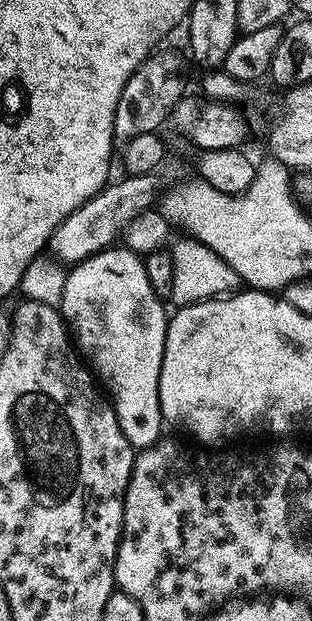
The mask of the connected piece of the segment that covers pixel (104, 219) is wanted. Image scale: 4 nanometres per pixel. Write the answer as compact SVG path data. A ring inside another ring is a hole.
M136 174L123 177L123 182L111 181L109 185L98 191L93 198L89 198L76 212L68 217L55 228L50 235L48 248L55 257L66 264L77 264L90 257L91 254L99 254L107 249L114 237L123 233L137 214L151 209L154 198L154 178ZM114 182L114 183L113 183Z

